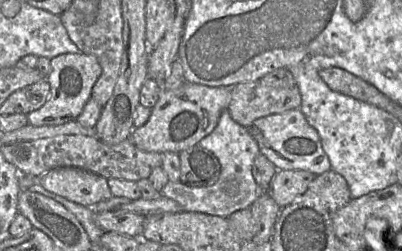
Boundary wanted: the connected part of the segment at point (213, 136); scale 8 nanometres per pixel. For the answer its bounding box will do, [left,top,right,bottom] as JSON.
[160,110,260,218]

